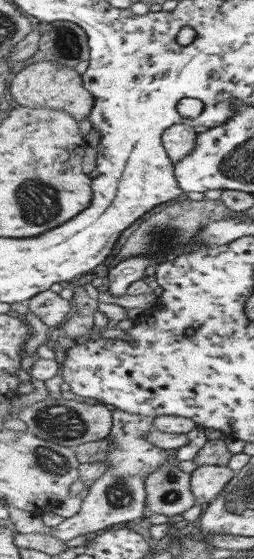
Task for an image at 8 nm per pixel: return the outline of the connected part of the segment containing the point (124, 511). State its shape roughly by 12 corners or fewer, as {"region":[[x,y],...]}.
{"region":[[113,408],[110,467],[59,539],[144,516],[146,477],[174,453],[146,440],[156,416]]}

